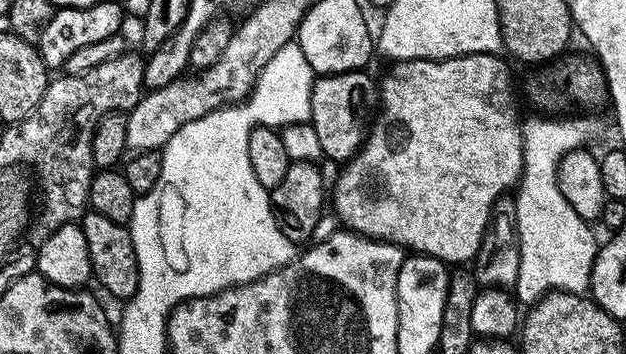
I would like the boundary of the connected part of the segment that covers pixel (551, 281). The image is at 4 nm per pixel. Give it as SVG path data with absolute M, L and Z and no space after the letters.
M559 117L556 121L531 121L523 125L523 175L517 186L519 197L514 198L521 263L513 289L520 304L532 305L552 291L583 295L590 290L591 265L595 262L597 241L595 245L592 226L583 221L569 203L565 203L565 195L561 195L557 183L557 171L565 154L584 148L588 144L586 141L595 141L602 133L603 125L595 117Z

